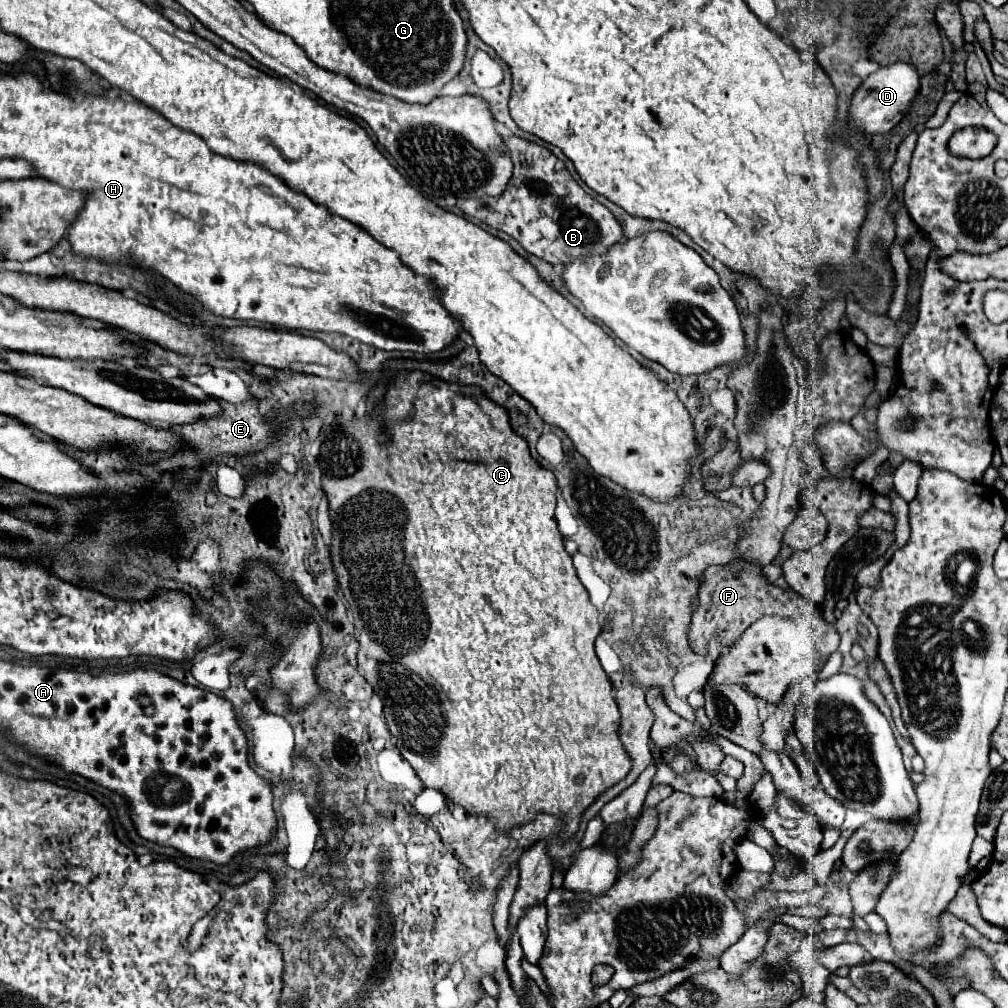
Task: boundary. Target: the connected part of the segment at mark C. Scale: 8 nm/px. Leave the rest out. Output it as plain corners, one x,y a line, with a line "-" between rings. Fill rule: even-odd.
422,371
400,373
398,381
386,395
386,401
380,405
376,419
350,417
350,423
344,427
332,425
326,431
320,449
320,469
322,487
328,493
330,503
334,537
332,561
344,597
352,607
354,625
360,633
358,665
384,703
386,723
402,757
412,765
424,787
444,793
450,803
460,805
468,815
484,815
496,829
520,827
534,821
538,813
550,813
568,821
562,839
568,841
574,837
582,813
606,789
628,775
632,759
618,737
620,711
612,697
612,683
594,651
594,641
602,631
600,613
590,603
588,591
576,575
572,557
564,551
564,537
560,535
554,517
558,489
556,477
532,459
528,443
514,433
506,411
496,403
490,403
478,387
462,387
442,379
430,379
430,375
-
382,425
390,435
388,445
378,443

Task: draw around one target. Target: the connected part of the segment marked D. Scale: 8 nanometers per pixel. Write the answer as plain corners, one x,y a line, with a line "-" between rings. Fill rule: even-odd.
894,63
888,67
880,67
878,71
870,73
862,85
856,89
850,105
850,121
852,125
862,127
868,135
886,133
896,127
906,113
910,111
916,95
920,89
920,75
910,63

